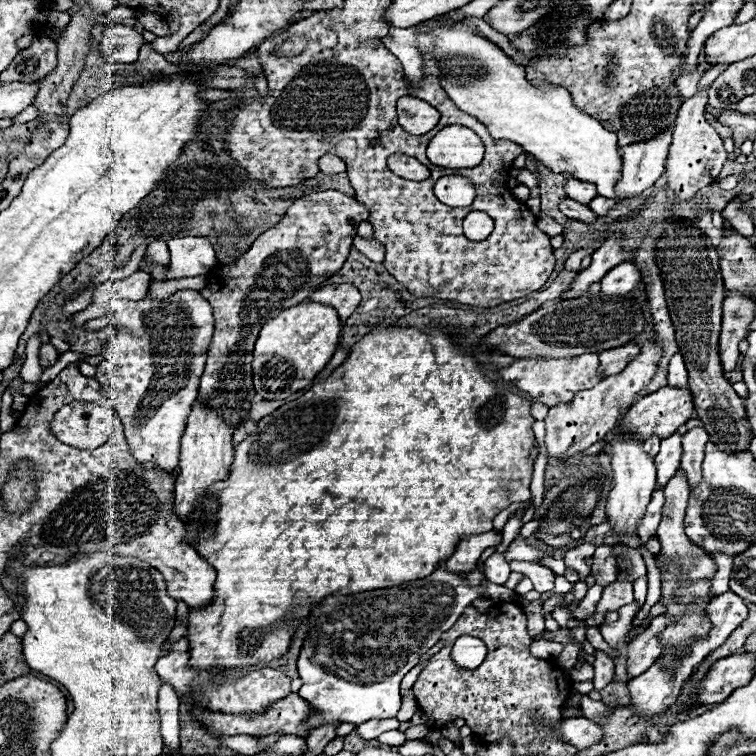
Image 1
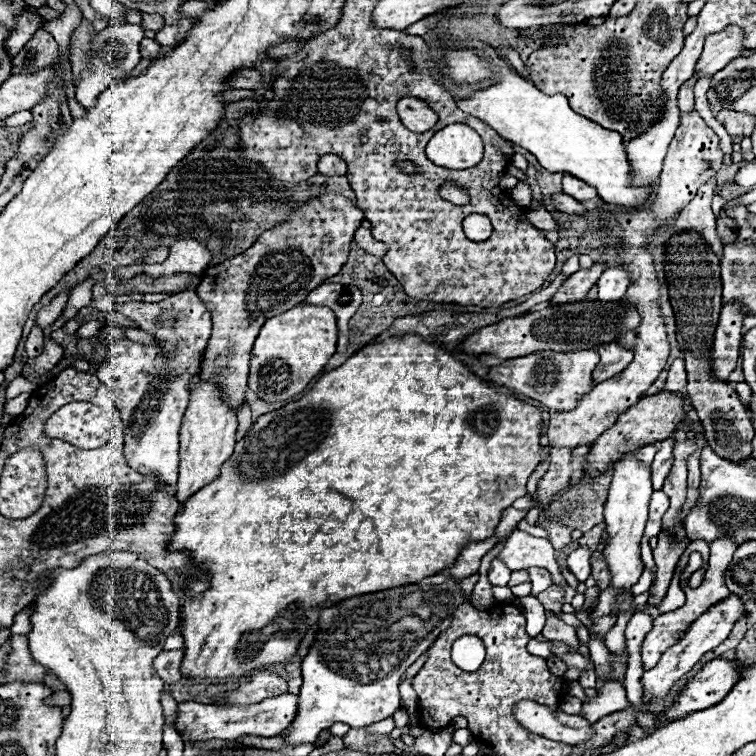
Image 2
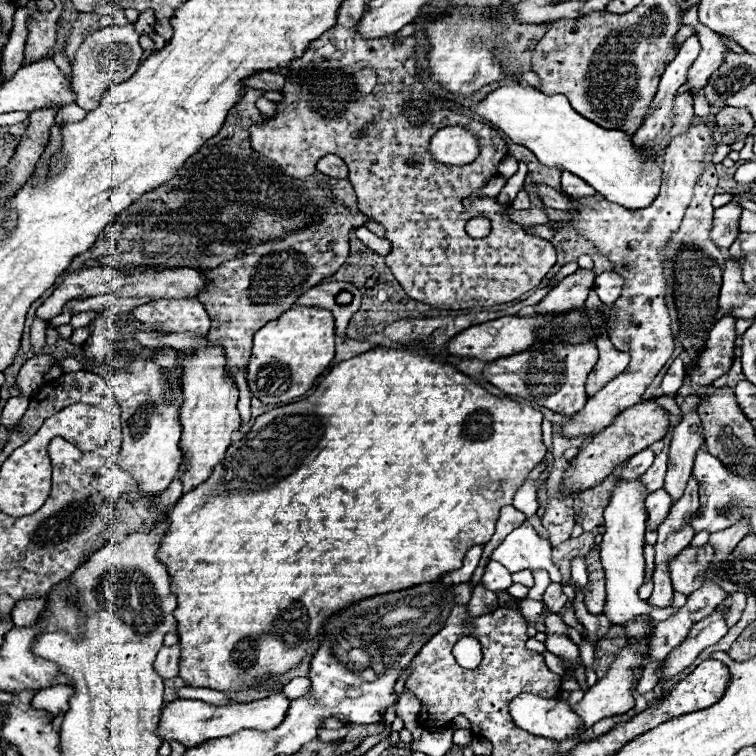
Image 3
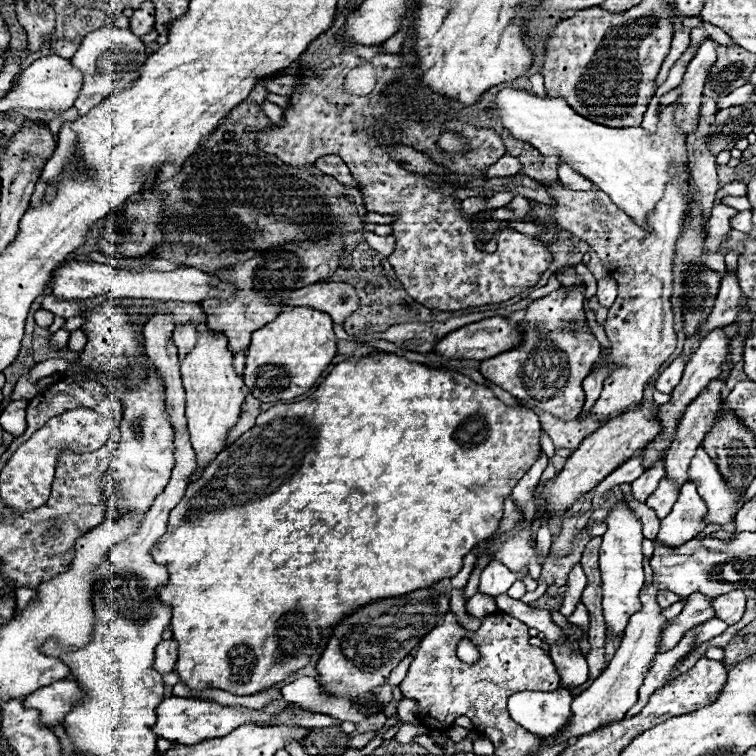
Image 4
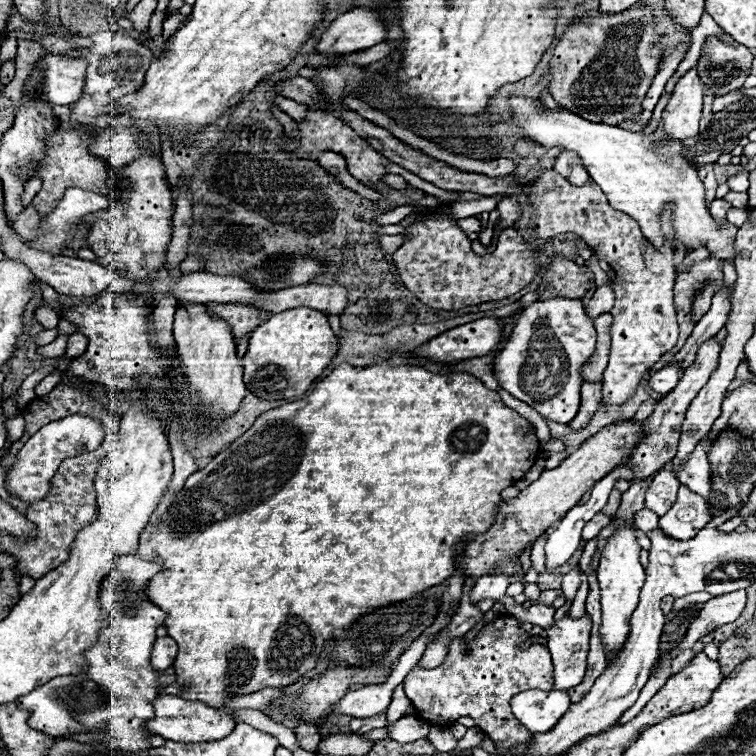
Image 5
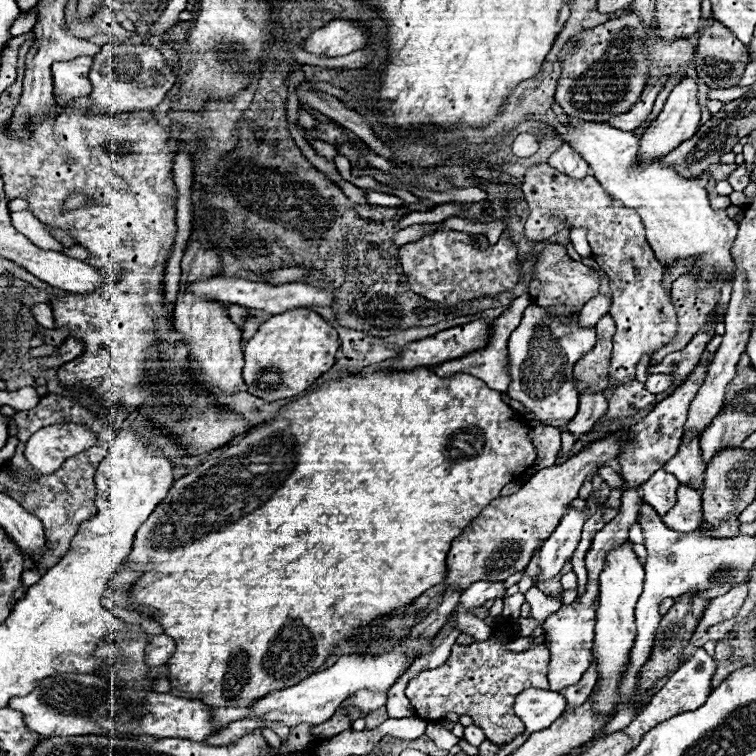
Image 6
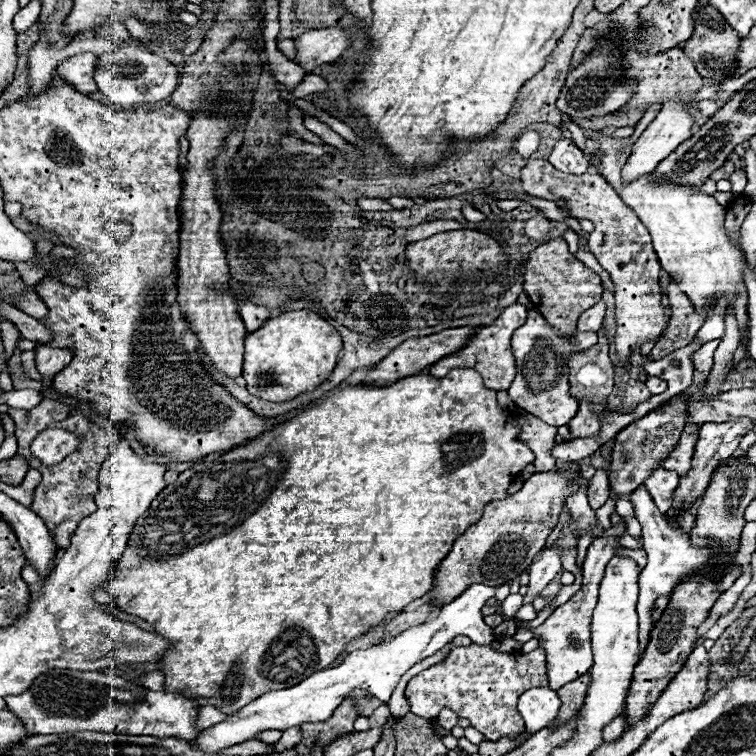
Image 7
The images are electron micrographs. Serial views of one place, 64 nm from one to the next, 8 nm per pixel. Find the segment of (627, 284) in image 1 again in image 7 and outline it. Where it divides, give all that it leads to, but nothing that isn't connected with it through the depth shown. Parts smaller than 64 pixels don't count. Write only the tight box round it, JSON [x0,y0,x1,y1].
[578,300,606,330]

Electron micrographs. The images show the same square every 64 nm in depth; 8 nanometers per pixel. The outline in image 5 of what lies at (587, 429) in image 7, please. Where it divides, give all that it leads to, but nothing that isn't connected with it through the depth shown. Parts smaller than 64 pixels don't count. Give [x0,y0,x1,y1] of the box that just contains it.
[570,382,602,430]

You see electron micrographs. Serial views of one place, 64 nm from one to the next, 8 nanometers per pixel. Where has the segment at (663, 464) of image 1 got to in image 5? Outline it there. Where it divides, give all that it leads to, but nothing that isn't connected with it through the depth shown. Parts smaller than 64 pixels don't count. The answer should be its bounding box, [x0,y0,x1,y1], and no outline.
[616,474,656,522]

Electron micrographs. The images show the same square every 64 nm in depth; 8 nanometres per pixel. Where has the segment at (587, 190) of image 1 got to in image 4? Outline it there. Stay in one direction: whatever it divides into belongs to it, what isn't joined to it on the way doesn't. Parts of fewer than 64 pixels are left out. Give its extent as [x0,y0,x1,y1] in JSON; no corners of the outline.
[558,162,594,192]

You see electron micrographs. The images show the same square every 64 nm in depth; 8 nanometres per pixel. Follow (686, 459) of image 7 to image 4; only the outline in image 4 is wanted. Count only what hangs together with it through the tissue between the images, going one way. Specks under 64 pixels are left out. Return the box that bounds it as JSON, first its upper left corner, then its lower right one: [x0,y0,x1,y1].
[688,448,748,526]

